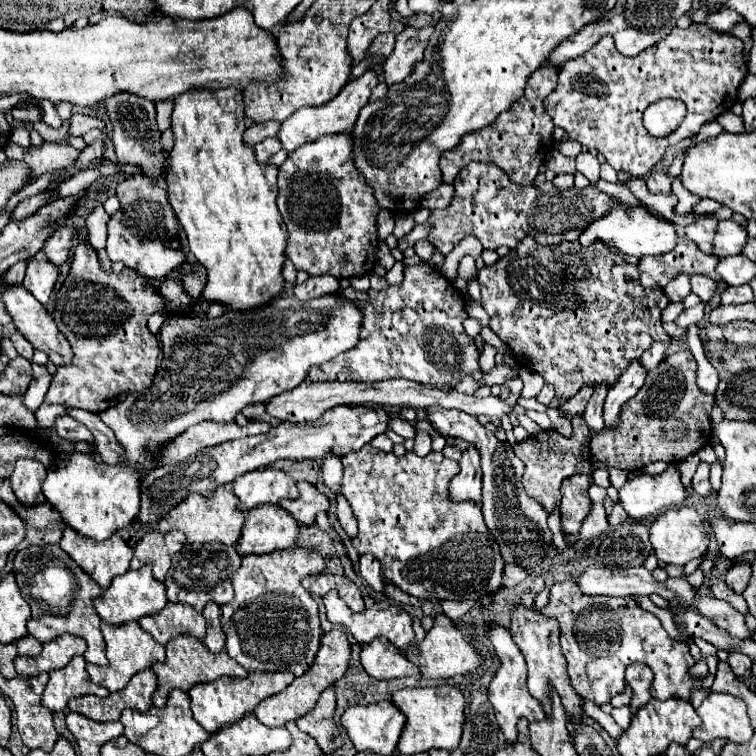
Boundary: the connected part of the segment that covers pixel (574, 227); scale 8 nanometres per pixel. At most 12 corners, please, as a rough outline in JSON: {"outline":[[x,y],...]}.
{"outline":[[472,162],[452,204],[430,212],[448,254],[468,234],[488,250],[576,240],[604,216],[596,186],[544,190]]}

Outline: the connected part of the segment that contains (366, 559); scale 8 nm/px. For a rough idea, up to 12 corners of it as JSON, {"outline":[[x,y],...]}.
{"outline":[[360,556],[362,578],[378,592],[382,586],[380,562]]}

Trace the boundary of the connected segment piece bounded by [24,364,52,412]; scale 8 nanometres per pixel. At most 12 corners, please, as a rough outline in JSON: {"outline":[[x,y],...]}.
{"outline":[[34,364],[24,406],[34,412],[44,402],[52,376]]}

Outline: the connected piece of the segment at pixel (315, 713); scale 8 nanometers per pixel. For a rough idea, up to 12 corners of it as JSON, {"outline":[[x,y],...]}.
{"outline":[[326,688],[316,708],[296,720],[322,752],[332,754],[342,746],[332,720],[336,696]]}

